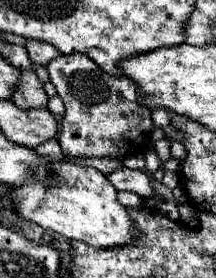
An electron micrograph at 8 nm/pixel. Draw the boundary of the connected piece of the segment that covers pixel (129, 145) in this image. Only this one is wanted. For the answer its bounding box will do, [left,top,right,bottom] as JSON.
[47,53,151,157]

